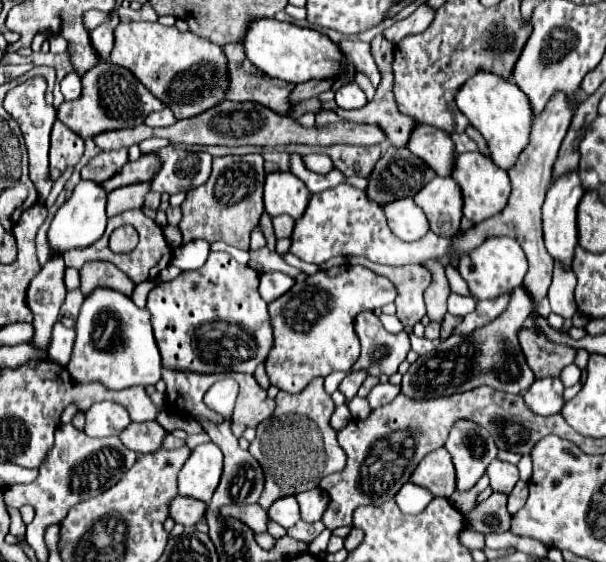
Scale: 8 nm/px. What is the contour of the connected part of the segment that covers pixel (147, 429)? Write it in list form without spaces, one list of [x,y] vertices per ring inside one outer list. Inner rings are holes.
[[[147,421],[147,423],[131,423],[127,429],[123,429],[119,439],[131,451],[145,455],[159,451],[163,447],[165,435],[167,431],[157,421]]]

